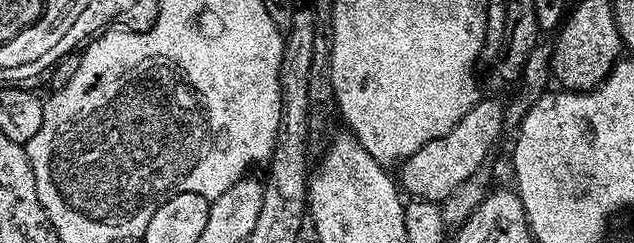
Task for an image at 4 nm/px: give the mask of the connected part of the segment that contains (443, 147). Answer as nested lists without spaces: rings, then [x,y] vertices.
[[[479,99],[464,118],[448,134],[420,146],[420,150],[401,161],[396,180],[407,197],[419,200],[444,202],[460,185],[479,175],[482,163],[490,156],[490,151],[498,144],[504,129],[504,104],[498,100]]]

